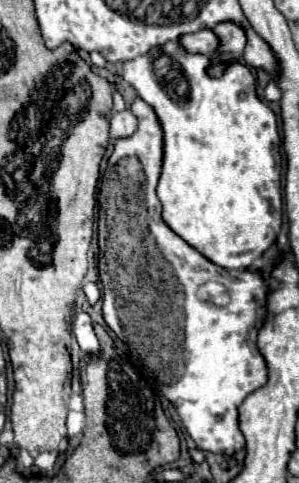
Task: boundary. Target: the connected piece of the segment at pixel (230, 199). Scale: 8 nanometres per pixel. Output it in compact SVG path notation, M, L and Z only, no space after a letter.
M167 42L159 48L149 50L145 56L135 58L135 60L127 60L123 64L123 78L135 88L137 96L141 100L145 100L157 114L161 130L163 130L163 172L159 178L159 186L157 186L157 196L163 204L163 220L167 222L167 226L179 234L187 244L191 244L193 248L197 248L203 256L207 256L211 262L215 262L221 268L247 268L253 264L253 260L257 256L261 256L277 238L279 230L281 230L281 220L283 220L283 202L281 202L281 136L279 136L279 128L277 128L277 118L275 112L257 96L257 80L251 72L249 66L233 60L227 64L227 68L223 70L221 76L209 76L209 68L213 66L213 58L209 54L191 54L187 52L181 42Z

